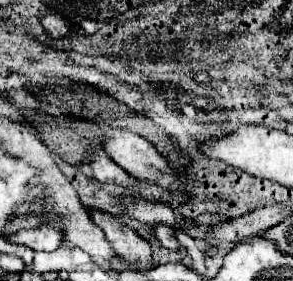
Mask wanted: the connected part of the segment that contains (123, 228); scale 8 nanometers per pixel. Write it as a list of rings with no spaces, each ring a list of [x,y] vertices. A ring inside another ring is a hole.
[[[89,209],[89,215],[93,223],[103,229],[117,255],[121,255],[125,261],[139,263],[143,261],[141,255],[151,255],[149,243],[143,237],[139,237],[131,227],[127,227],[119,217],[107,215],[101,209]]]

